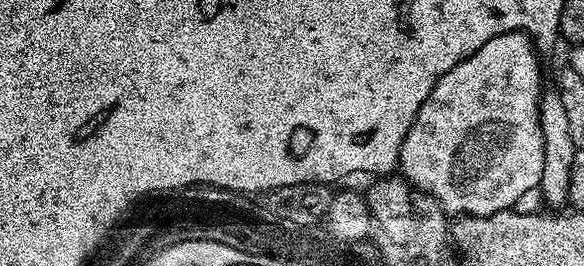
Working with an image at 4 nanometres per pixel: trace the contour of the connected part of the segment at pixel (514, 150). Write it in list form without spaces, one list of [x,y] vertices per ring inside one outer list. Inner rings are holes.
[[[504,32],[479,46],[471,58],[456,64],[439,82],[435,82],[435,90],[427,94],[427,102],[419,106],[419,114],[415,122],[411,122],[411,130],[407,130],[407,138],[403,138],[401,147],[401,159],[399,161],[400,175],[409,181],[410,185],[416,191],[425,192],[431,198],[439,202],[439,206],[450,217],[459,216],[490,216],[496,212],[508,212],[516,209],[517,204],[529,191],[536,189],[541,183],[543,174],[543,134],[541,133],[541,94],[543,85],[541,85],[541,64],[539,53],[532,40],[524,32]]]

